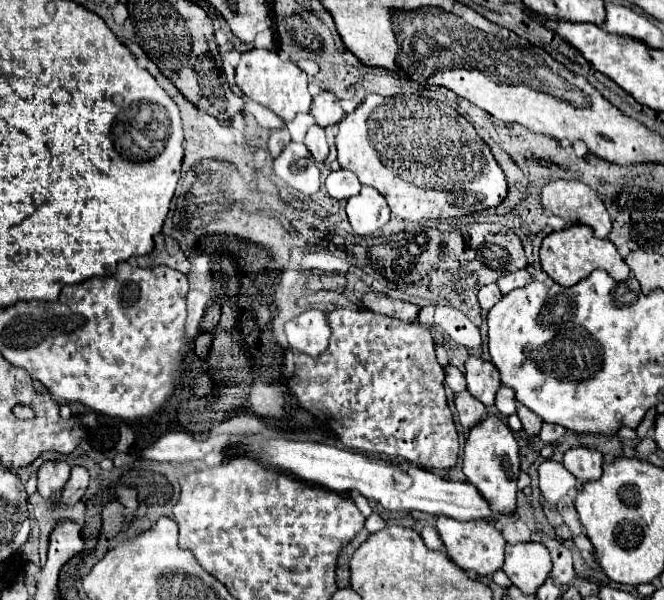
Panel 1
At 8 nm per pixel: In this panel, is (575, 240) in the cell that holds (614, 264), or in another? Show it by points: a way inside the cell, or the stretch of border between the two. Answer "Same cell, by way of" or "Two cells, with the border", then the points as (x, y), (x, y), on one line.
Same cell, by way of (594, 257)

